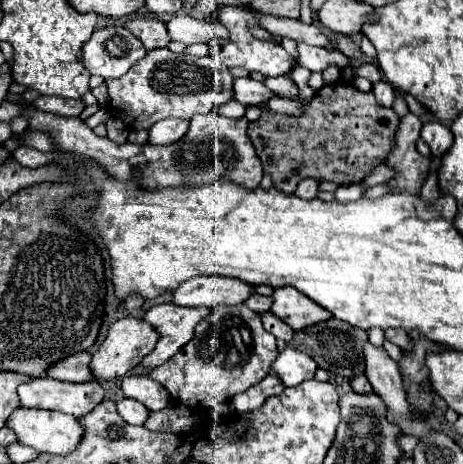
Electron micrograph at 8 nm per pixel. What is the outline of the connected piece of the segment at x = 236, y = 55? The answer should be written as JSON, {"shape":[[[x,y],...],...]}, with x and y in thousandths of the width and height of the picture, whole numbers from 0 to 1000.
{"shape":[[[473,17],[471,43],[477,43],[499,82],[490,91],[482,91],[482,103],[477,103],[477,116],[469,121],[477,138],[503,147],[503,142],[525,142],[533,147],[538,155],[564,155],[572,164],[611,164],[611,159],[624,159],[629,147],[633,147],[633,125],[611,108],[611,99],[598,99],[590,91],[568,91],[568,86],[555,86],[538,65],[533,65],[533,52],[559,52],[555,39],[546,39],[546,30],[538,30],[533,22],[525,17]]]}

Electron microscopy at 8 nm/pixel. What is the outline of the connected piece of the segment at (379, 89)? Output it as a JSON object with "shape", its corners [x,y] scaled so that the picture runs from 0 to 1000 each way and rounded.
{"shape":[[[823,172],[823,177],[806,181],[806,203],[810,203],[810,211],[814,211],[814,220],[819,220],[823,228],[844,233],[849,211],[853,211],[853,194],[849,194],[849,185],[844,185],[840,177]]]}

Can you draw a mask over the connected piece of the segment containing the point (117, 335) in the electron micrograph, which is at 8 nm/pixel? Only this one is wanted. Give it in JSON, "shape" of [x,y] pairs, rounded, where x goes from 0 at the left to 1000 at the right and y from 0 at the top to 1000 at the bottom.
{"shape":[[[287,681],[253,690],[248,698],[240,698],[231,733],[201,763],[201,776],[197,776],[201,810],[210,819],[240,819],[240,815],[270,810],[279,797],[287,797],[305,780],[309,767],[317,767],[335,750],[339,733],[343,733],[343,720],[330,703],[322,703],[322,694],[287,685]]]}

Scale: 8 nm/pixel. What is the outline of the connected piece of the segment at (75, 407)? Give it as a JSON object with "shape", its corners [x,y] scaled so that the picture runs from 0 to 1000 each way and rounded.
{"shape":[[[106,810],[71,815],[37,836],[45,879],[89,879],[89,884],[132,884],[140,892],[179,901],[218,862],[227,841],[214,823],[132,823]]]}

